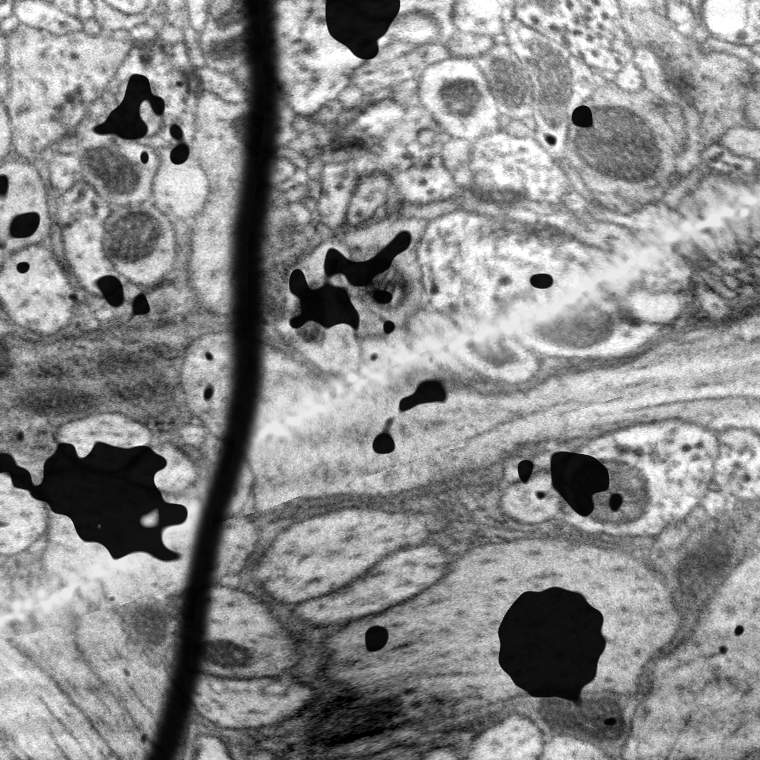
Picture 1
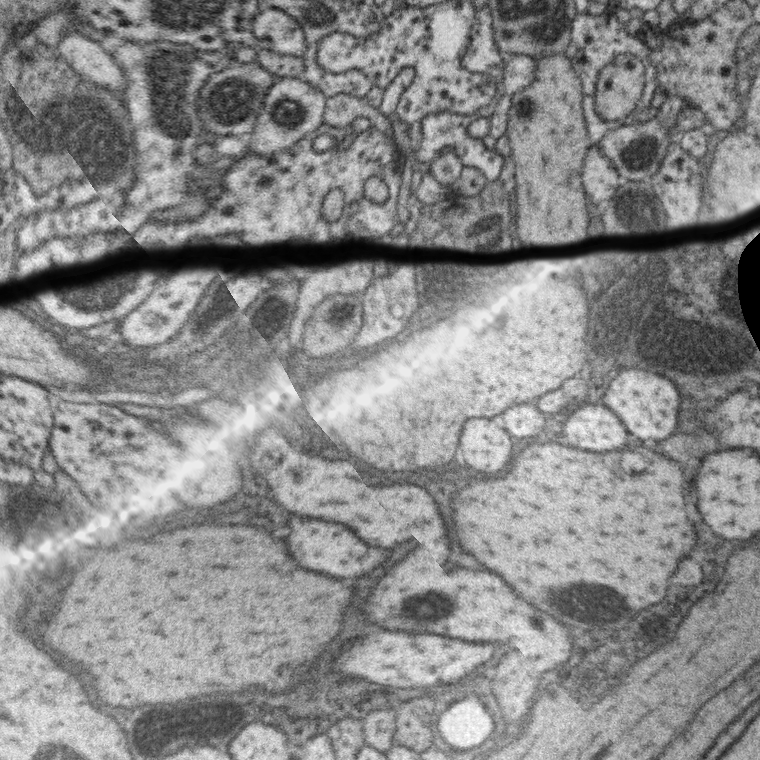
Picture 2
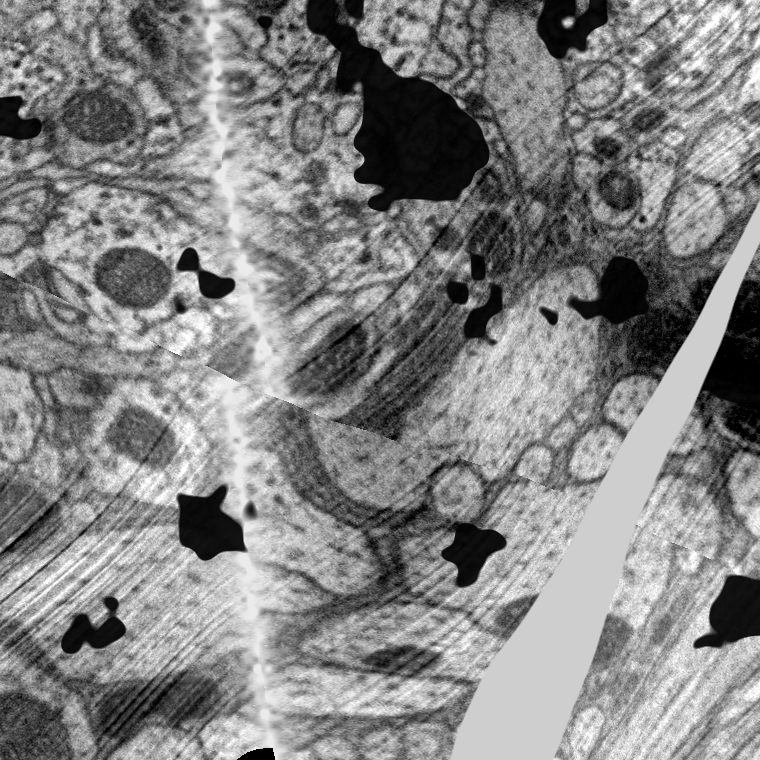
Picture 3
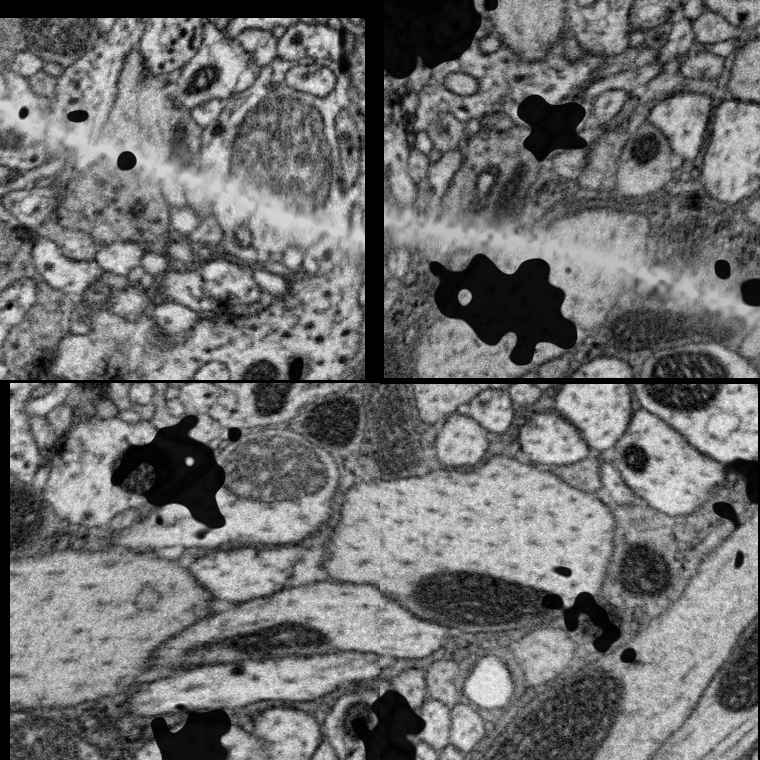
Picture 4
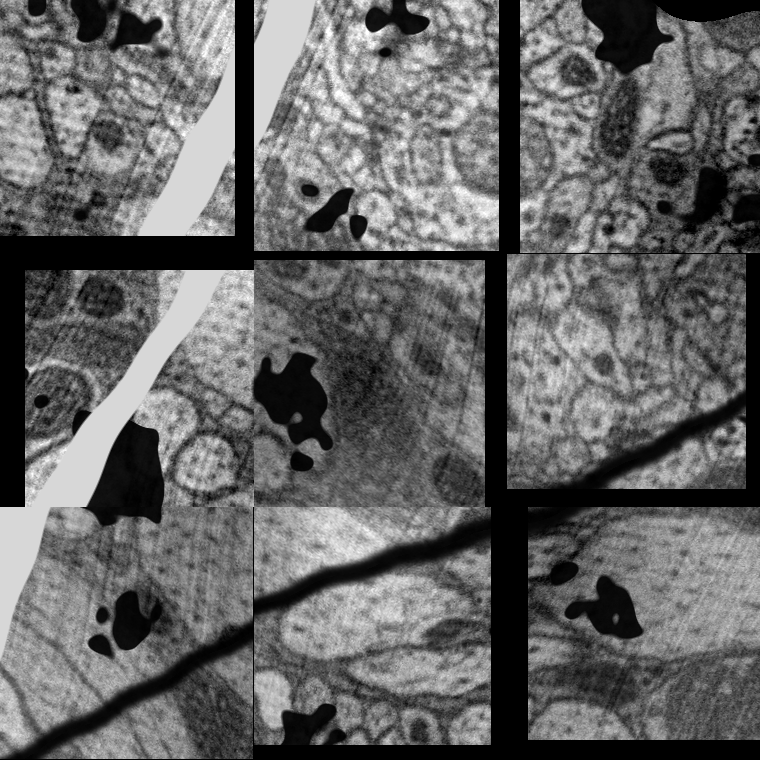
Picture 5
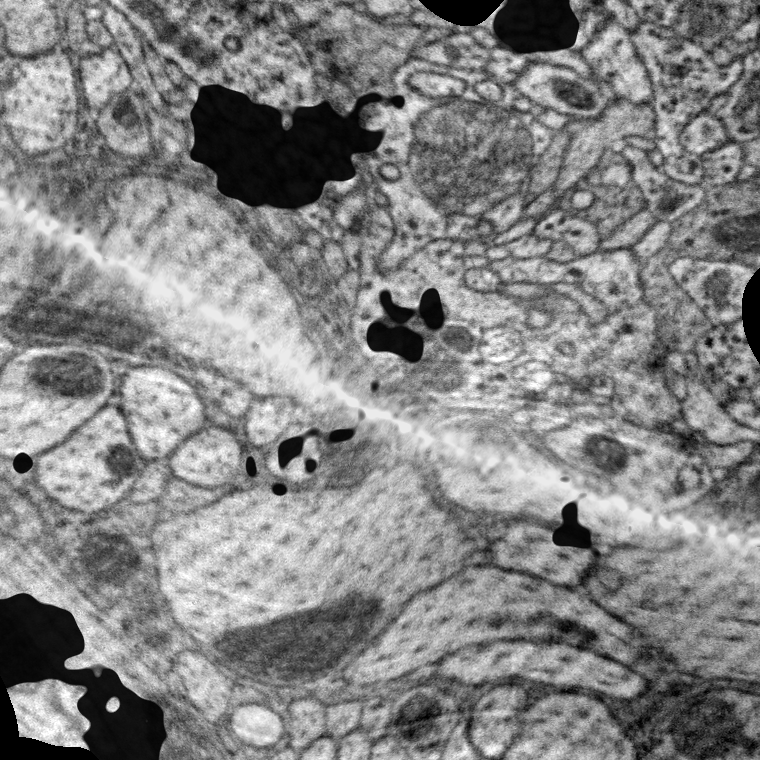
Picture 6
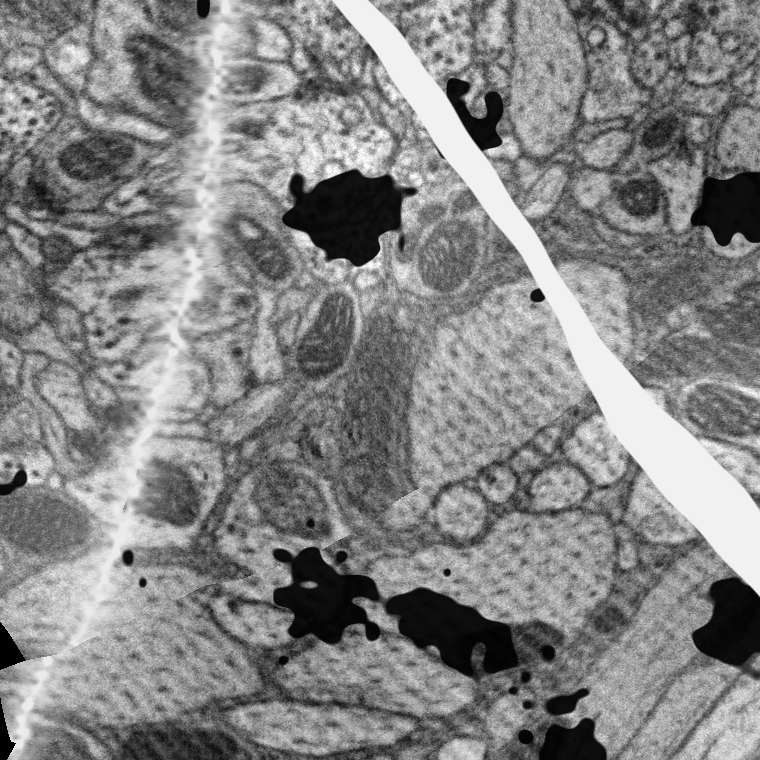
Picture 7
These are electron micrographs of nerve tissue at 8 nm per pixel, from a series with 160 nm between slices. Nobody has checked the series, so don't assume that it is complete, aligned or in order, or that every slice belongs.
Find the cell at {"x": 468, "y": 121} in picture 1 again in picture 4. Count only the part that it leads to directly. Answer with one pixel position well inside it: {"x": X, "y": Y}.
{"x": 219, "y": 68}

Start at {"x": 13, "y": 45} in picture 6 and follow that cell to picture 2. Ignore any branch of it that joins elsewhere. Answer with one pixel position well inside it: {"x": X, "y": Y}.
{"x": 738, "y": 175}

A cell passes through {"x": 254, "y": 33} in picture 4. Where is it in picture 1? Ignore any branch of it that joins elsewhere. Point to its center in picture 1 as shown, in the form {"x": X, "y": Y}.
{"x": 481, "y": 11}

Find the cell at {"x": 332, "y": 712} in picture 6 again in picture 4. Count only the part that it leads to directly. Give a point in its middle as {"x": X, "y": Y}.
{"x": 410, "y": 687}

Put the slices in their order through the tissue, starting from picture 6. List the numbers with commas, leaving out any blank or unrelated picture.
6, 4, 5, 7, 3, 2, 1

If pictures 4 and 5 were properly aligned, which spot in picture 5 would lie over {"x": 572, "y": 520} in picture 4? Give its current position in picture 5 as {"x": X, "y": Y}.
{"x": 188, "y": 540}

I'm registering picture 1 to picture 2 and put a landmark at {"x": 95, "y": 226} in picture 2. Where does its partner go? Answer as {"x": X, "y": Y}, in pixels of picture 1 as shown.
{"x": 560, "y": 228}

